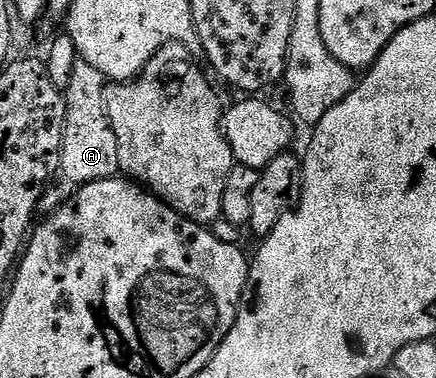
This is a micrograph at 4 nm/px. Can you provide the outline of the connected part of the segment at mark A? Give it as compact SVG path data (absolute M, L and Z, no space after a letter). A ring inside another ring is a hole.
M78 59L75 71L71 71L71 79L63 89L65 134L61 148L60 172L63 177L65 173L66 179L74 181L74 186L77 187L115 177L119 173L119 147L105 110L106 84L107 78L99 71L95 71L91 63Z

